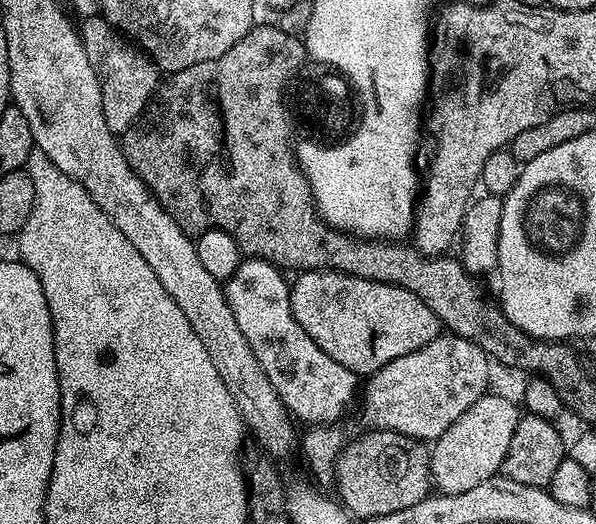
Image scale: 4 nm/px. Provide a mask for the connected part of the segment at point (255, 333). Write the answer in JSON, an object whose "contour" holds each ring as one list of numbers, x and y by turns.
{"contour":[[255,258,241,259,238,270,234,270,232,277,226,281,223,285,224,296,228,299,228,305,230,310,234,314,234,322,238,322,238,326,242,329,242,335,246,337,246,342,250,342,250,350,254,350,254,358,258,358,258,363,262,366,262,370,266,370,266,378,270,378,271,385,274,386,274,390,278,390,278,398,282,398,282,402,289,410,289,413,301,425,304,426,332,426,340,420,348,412,348,407,352,403,357,403,358,400,358,377,356,373,346,370,346,366,342,366,338,362,334,362,334,358,330,358,330,354,326,354,326,350,322,350,318,346,318,342,314,342,314,338,310,338,310,334,306,334,306,330,302,330,302,326,298,326,298,322,294,318,294,310,290,310,290,280,287,275,281,269,274,267,270,262,265,260,258,260]]}

